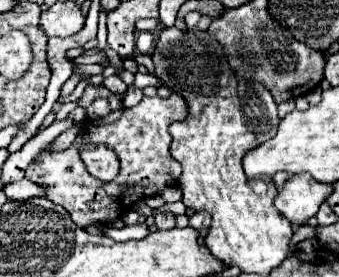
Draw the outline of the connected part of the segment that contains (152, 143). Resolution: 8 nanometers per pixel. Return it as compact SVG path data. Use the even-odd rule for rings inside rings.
M170 93L168 99L160 99L158 95L144 97L136 107L124 109L120 119L116 119L114 123L92 125L90 121L86 121L84 131L74 139L68 149L52 151L52 145L42 149L38 157L28 165L26 179L44 187L44 197L54 201L56 205L62 205L80 229L86 229L90 225L112 225L134 207L132 203L152 195L160 195L166 187L178 185L182 167L170 155L172 139L168 135L168 127L174 121L182 121L186 113L188 107L184 99L176 93ZM82 143L104 143L116 151L120 159L120 173L110 183L102 183L86 171L78 155L78 147Z

